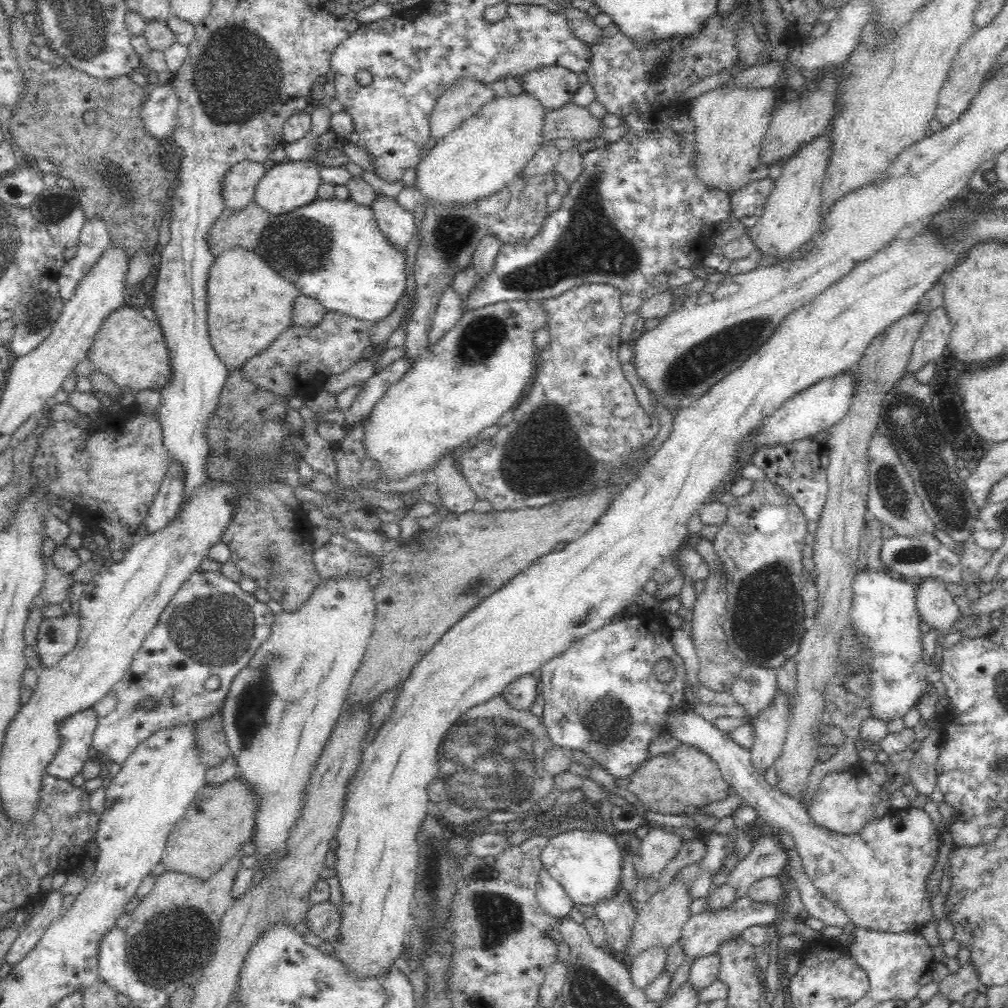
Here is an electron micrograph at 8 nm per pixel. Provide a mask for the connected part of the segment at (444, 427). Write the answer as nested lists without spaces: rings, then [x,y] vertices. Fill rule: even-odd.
[[[528,299],[528,300],[511,300],[503,301],[496,304],[488,304],[482,308],[476,308],[465,312],[455,325],[448,332],[444,333],[444,336],[426,351],[424,356],[420,357],[420,360],[416,360],[414,364],[406,371],[406,374],[388,388],[388,392],[378,400],[376,406],[371,410],[371,413],[367,416],[366,424],[364,424],[364,449],[368,453],[368,457],[380,467],[380,471],[384,473],[384,482],[391,480],[400,480],[408,476],[412,472],[422,472],[422,470],[430,471],[433,466],[448,452],[454,452],[456,448],[462,446],[468,438],[476,437],[477,434],[492,426],[498,422],[498,419],[504,412],[508,412],[510,408],[519,402],[519,399],[524,393],[524,388],[532,381],[532,372],[534,372],[536,356],[538,352],[535,347],[534,332],[538,328],[547,328],[548,315],[546,315],[546,309],[542,307],[542,300],[540,299]]]

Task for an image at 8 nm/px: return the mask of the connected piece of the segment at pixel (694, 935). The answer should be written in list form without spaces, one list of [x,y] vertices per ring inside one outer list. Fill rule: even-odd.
[[[748,895],[740,896],[728,908],[691,914],[683,926],[679,943],[684,949],[686,958],[693,958],[695,961],[697,958],[714,954],[725,940],[739,935],[745,928],[750,928],[750,926],[754,925],[775,924],[775,920],[779,915],[781,915],[779,906],[753,901]]]

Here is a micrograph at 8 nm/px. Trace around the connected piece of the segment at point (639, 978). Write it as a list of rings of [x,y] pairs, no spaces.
[[[654,946],[638,954],[629,965],[633,985],[645,989],[648,984],[652,984],[658,974],[664,971],[666,955],[663,946]]]

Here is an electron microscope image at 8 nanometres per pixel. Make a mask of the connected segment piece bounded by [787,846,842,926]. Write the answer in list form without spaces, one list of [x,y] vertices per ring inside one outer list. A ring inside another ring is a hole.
[[[794,846],[788,850],[787,854],[789,855],[790,865],[789,876],[795,880],[799,888],[801,901],[806,907],[806,912],[809,916],[820,919],[824,924],[842,926],[842,912],[840,912],[840,908],[838,908],[838,905],[834,905],[832,901],[826,899],[826,896],[808,878],[803,869],[797,848]]]

